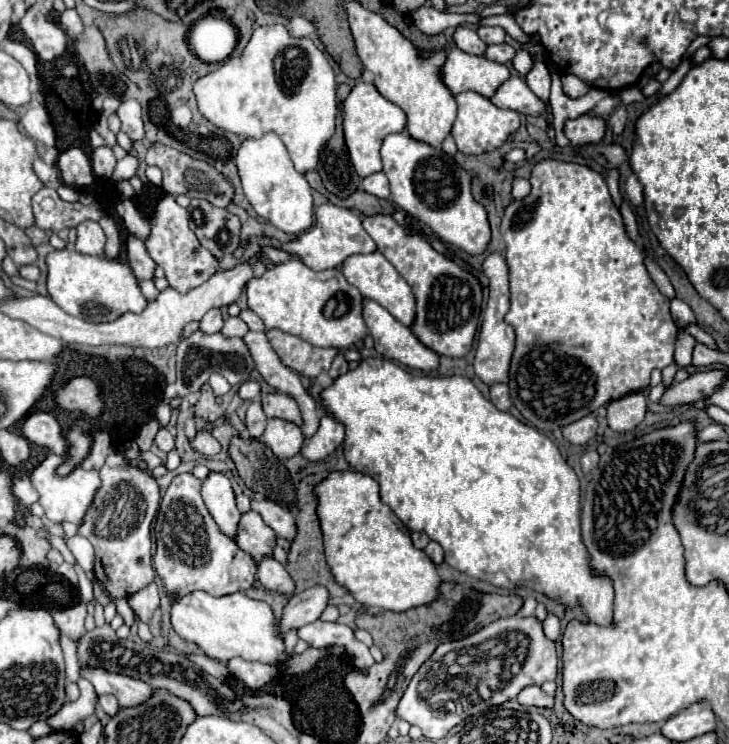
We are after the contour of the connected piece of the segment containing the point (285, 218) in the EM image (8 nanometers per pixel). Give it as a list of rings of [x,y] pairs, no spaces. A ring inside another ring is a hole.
[[[269,132],[261,138],[247,138],[241,142],[237,150],[237,170],[241,176],[241,186],[255,208],[255,212],[265,220],[271,222],[275,228],[301,234],[313,224],[313,196],[311,186],[303,174],[299,174],[275,132]]]

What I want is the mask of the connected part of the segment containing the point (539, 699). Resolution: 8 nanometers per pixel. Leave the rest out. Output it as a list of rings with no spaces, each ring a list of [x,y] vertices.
[[[527,686],[519,692],[517,702],[523,706],[545,706],[551,708],[553,706],[553,696],[545,694],[539,686]]]

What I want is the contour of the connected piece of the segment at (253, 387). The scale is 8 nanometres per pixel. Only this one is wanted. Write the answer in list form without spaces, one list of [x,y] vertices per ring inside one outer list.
[[[249,380],[249,382],[243,382],[241,384],[241,388],[239,388],[239,396],[243,398],[243,400],[251,400],[251,398],[255,398],[255,396],[259,396],[259,384],[257,382],[253,382],[253,380]]]

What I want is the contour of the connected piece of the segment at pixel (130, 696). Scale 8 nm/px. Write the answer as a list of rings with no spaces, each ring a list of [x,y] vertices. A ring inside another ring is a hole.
[[[83,668],[81,676],[85,676],[95,686],[97,694],[117,696],[119,708],[139,706],[155,694],[155,688],[143,680],[135,680],[123,674],[113,674],[101,668]]]

